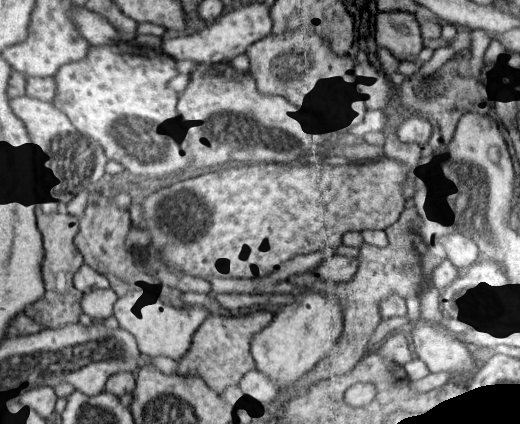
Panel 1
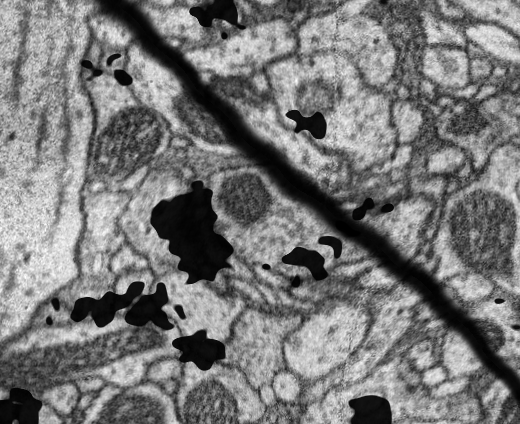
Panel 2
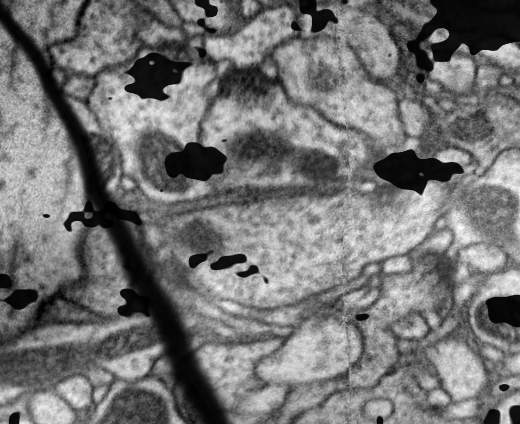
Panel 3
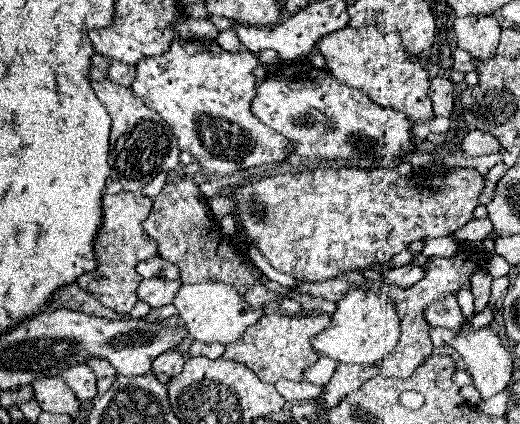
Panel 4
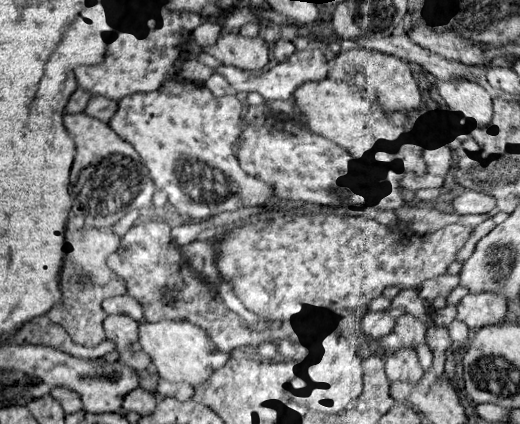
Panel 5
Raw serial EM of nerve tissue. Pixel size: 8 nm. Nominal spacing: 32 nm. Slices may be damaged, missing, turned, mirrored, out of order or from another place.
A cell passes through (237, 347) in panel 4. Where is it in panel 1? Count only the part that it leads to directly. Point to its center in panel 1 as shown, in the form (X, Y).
(220, 354)

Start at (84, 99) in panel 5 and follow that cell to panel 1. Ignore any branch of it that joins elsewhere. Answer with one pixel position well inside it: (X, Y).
(16, 88)

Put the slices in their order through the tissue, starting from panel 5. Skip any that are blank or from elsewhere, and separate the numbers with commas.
5, 4, 3, 2, 1

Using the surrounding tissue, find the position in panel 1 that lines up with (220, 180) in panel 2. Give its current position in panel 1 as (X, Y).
(155, 203)

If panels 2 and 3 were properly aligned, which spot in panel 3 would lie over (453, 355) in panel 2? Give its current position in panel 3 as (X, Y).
(449, 379)

